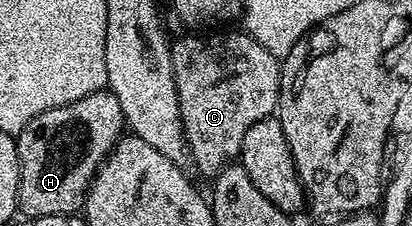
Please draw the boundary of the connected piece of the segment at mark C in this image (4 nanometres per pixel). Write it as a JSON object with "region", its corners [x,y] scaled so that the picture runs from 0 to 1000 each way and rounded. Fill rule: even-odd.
{"region":[[[544,128],[536,155],[515,155],[524,146],[456,146],[466,155],[447,155],[437,177],[417,190],[417,301],[422,305],[422,358],[432,394],[432,447],[437,451],[437,513],[442,518],[442,553],[451,588],[451,624],[456,628],[456,677],[461,690],[464,735],[478,739],[490,770],[505,783],[519,783],[534,752],[551,739],[566,717],[587,668],[587,606],[597,606],[607,553],[617,553],[626,535],[653,522],[677,478],[680,465],[680,301],[682,265],[665,235],[655,235],[655,217],[636,217],[636,199],[626,199],[626,181],[617,181],[617,164],[607,164],[590,133],[553,137],[563,128]]]}

